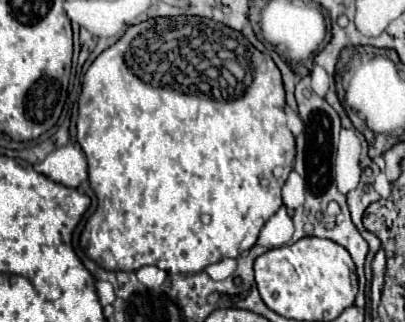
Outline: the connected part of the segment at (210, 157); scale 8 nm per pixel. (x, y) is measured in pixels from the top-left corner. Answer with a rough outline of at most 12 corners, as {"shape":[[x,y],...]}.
{"shape":[[131,25],[77,141],[107,271],[249,251],[296,142],[277,65]]}

